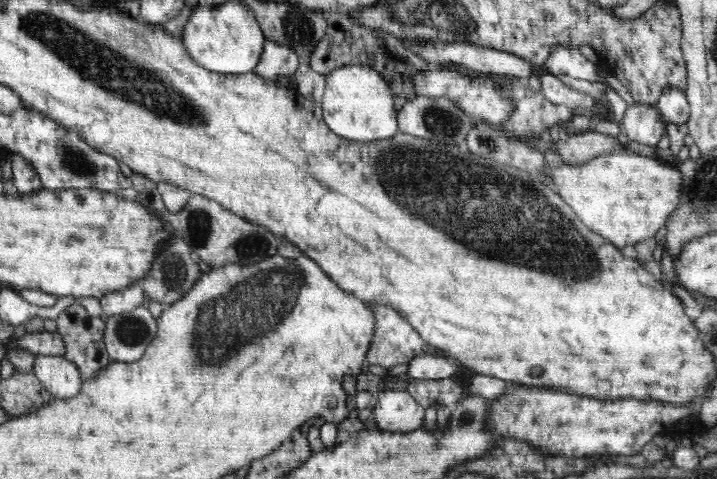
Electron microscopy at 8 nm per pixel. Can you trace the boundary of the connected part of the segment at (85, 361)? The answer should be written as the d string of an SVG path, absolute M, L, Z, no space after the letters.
M78 301L65 304L65 309L56 317L57 331L62 335L65 346L65 357L80 369L82 380L92 378L102 367L112 362L104 342L105 323L100 316L88 312Z

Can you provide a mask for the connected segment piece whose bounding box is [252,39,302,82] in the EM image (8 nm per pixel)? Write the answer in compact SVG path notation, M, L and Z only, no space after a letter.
M265 40L262 56L256 64L253 73L262 76L269 82L276 81L278 76L294 75L302 58L298 57L290 47L278 45L274 41Z

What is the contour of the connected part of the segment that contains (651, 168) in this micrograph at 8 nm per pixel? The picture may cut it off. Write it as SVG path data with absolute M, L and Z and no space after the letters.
M616 148L608 155L602 155L581 165L569 165L564 163L554 168L549 174L547 182L564 199L566 204L581 219L582 224L590 231L599 234L609 243L616 245L619 249L625 245L634 245L654 237L660 229L666 226L668 215L680 202L680 187L682 173L670 165L670 161L649 156L641 156L636 153L629 154L625 148Z

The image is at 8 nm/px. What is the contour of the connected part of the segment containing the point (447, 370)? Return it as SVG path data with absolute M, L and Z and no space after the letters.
M427 353L415 356L406 367L406 373L414 380L440 380L460 374L460 367L452 358Z

